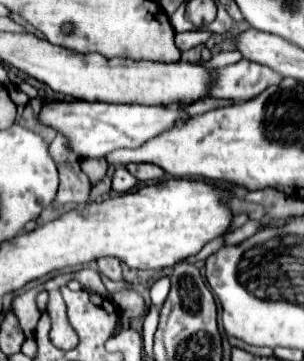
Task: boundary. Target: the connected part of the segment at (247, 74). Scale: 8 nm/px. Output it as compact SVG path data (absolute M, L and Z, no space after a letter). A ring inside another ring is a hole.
M240 59L234 65L216 69L212 79L216 81L212 81L208 95L234 101L252 99L272 83L280 83L280 77L270 67L252 63L248 59Z

